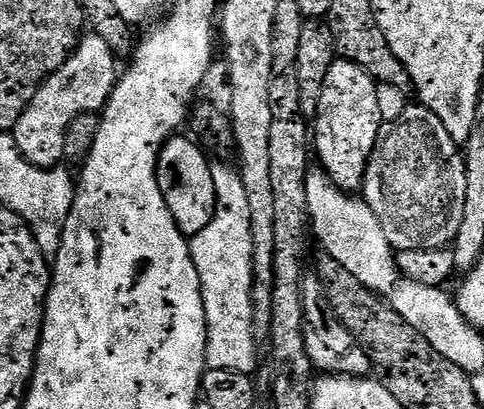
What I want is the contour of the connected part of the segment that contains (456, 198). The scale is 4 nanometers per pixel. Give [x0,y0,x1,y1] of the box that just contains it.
[360,104,468,251]

